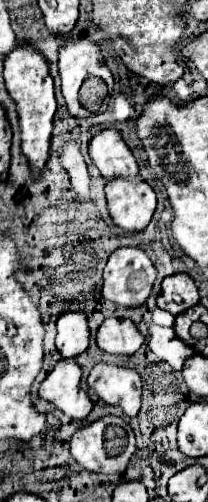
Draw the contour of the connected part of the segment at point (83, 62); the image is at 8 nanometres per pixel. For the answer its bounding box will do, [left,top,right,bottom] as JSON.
[59,39,113,115]

